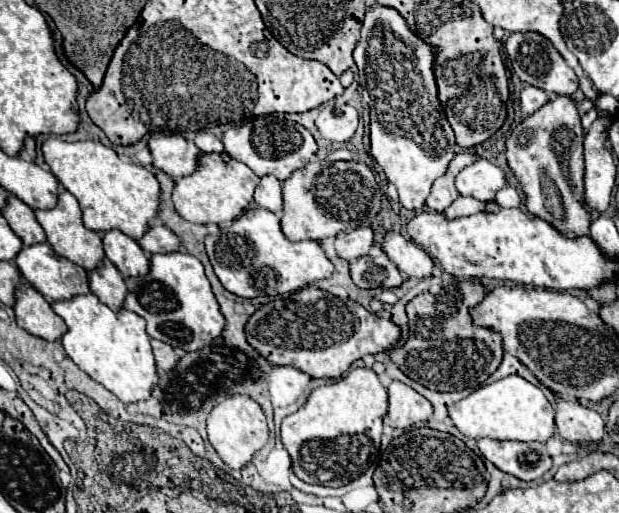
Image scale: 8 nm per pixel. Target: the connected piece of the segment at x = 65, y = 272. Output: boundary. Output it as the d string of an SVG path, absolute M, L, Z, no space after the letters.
M48 242L24 246L24 248L20 250L20 254L16 256L16 264L18 264L22 276L24 276L40 294L44 294L46 300L50 300L50 302L54 302L54 300L72 300L72 298L78 296L78 294L88 294L88 292L90 292L88 272L86 272L82 266L78 266L78 264L74 264L74 262L70 262L70 260L58 256Z

